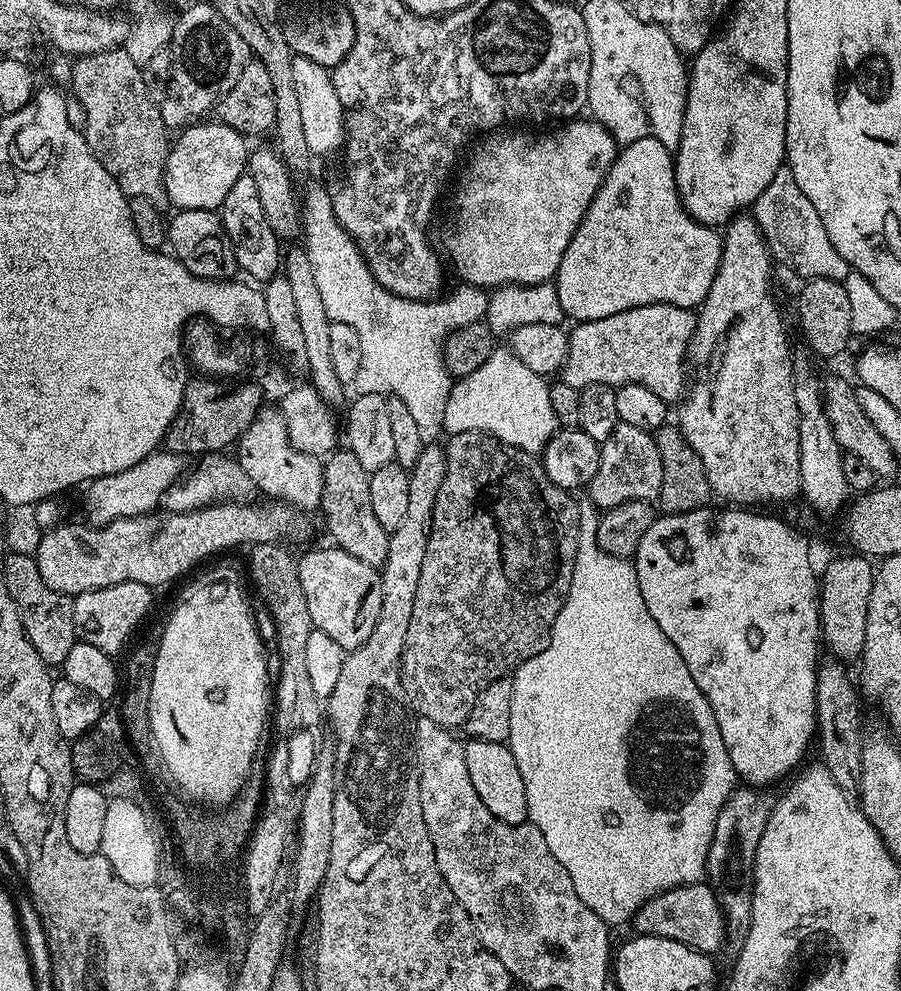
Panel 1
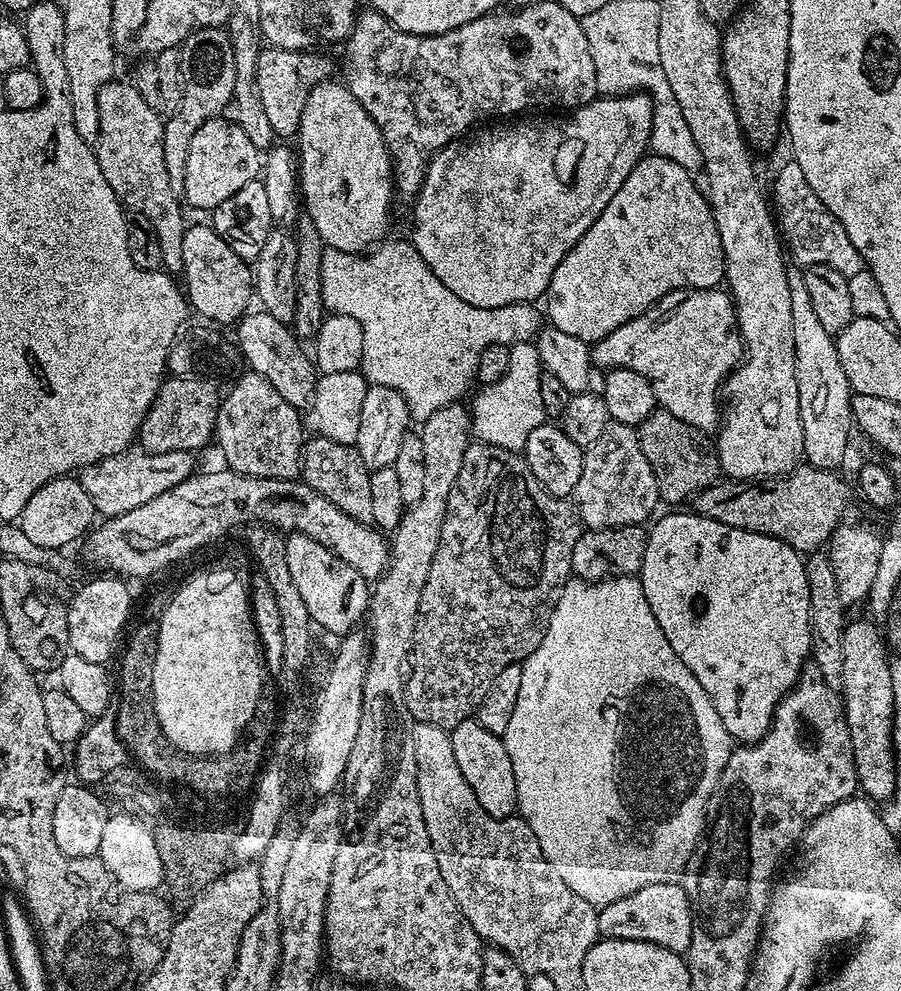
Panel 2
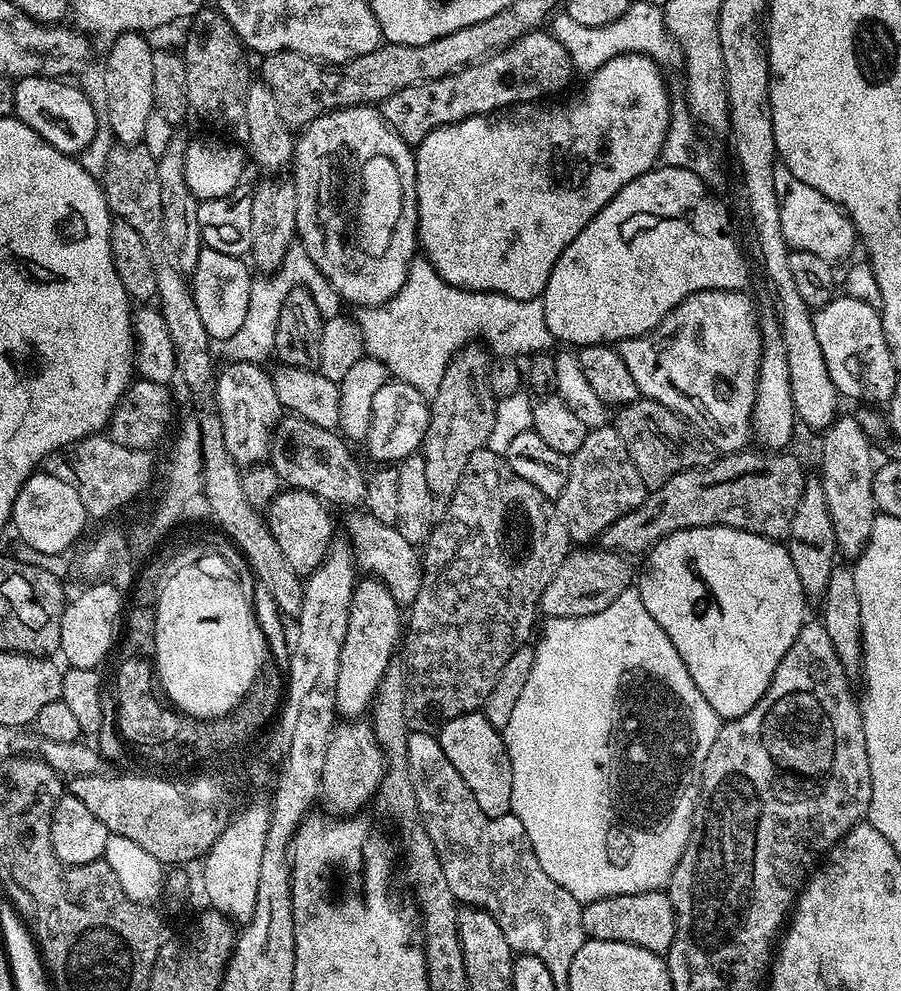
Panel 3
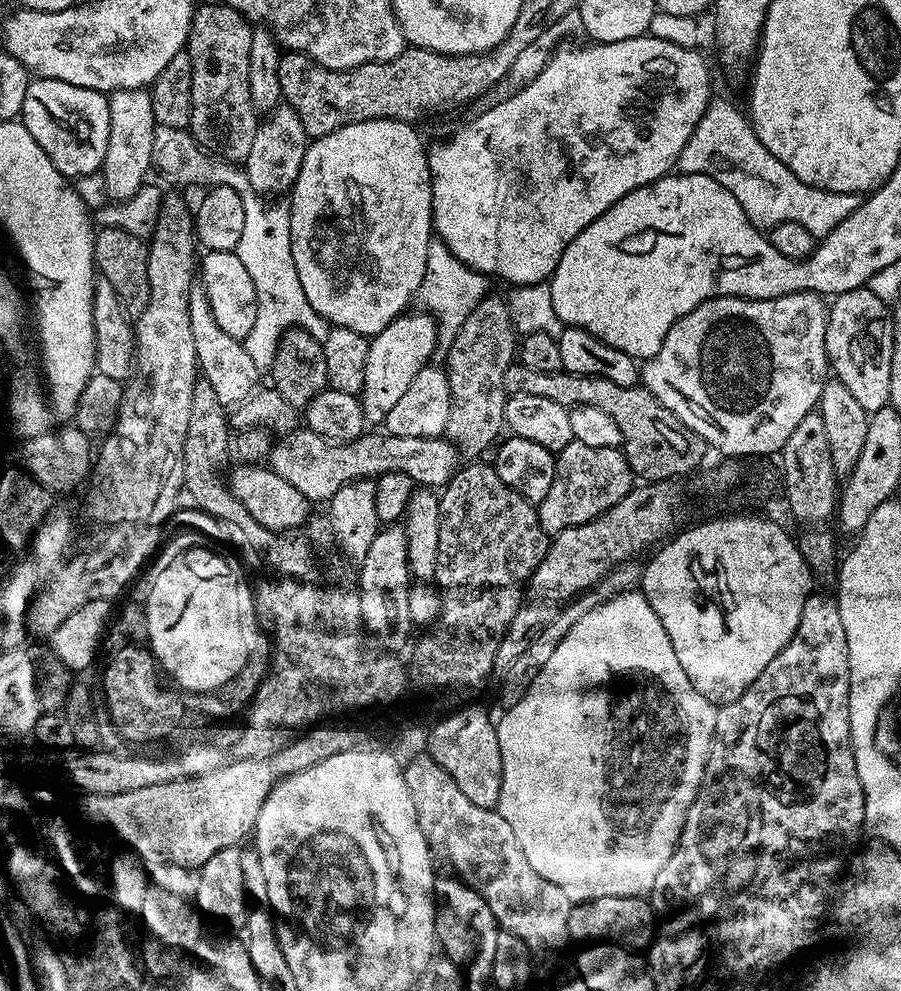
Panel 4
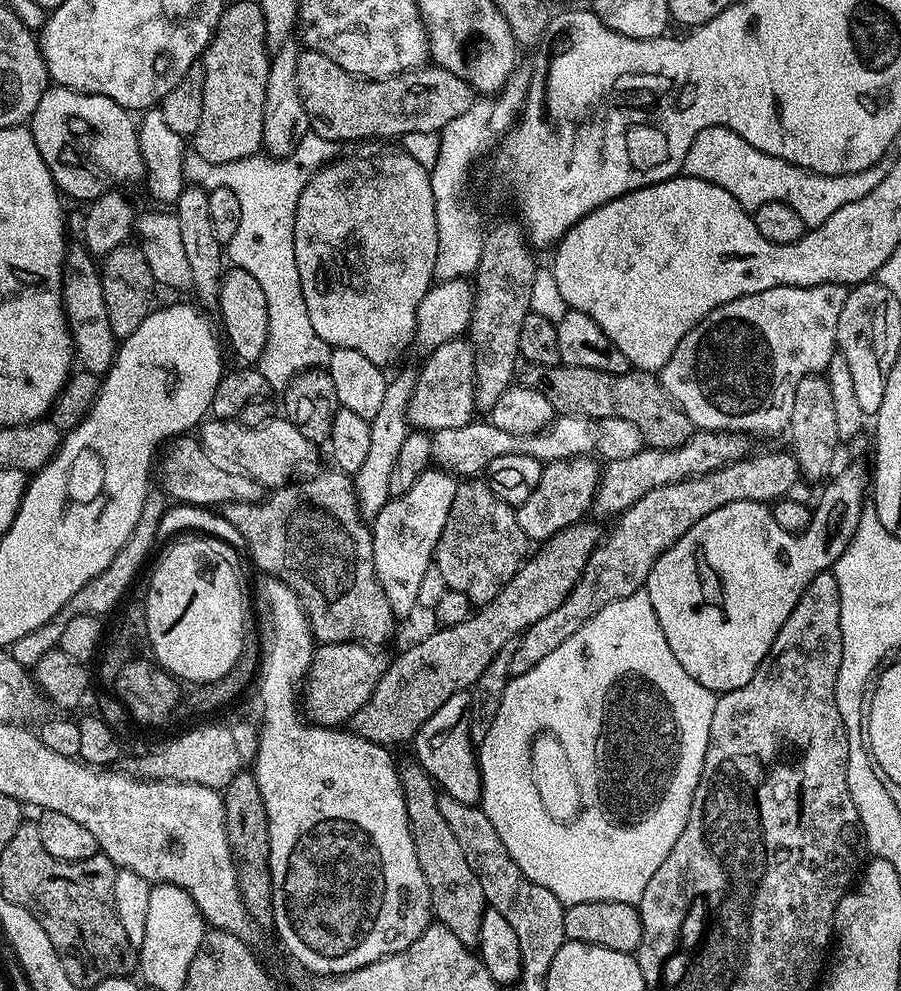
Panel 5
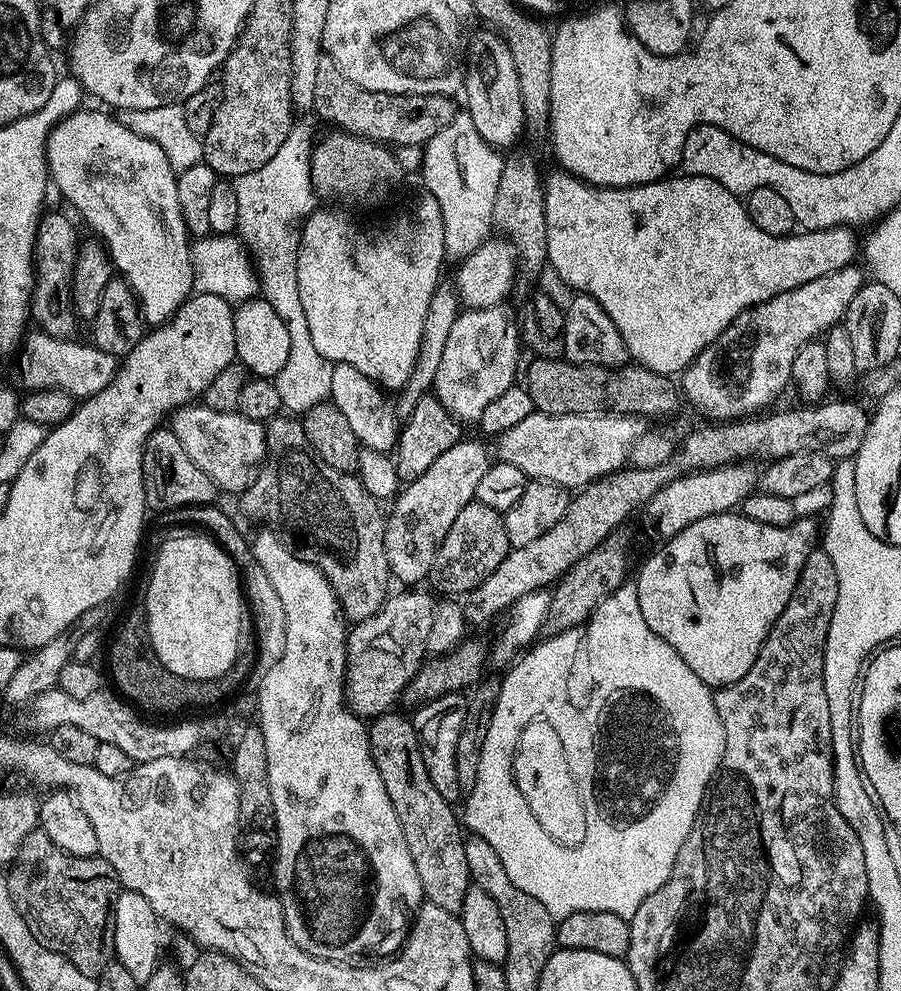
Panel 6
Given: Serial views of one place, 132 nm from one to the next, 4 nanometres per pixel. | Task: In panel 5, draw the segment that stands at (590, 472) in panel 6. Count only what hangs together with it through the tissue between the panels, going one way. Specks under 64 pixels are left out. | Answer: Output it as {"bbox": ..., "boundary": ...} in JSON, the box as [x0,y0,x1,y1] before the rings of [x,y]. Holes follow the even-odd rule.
{"bbox":[432,416,599,478],"boundary":[[[560,416],[543,431],[524,436],[508,434],[506,430],[484,420],[482,424],[473,422],[435,433],[432,436],[432,459],[445,472],[451,472],[460,478],[476,478],[487,469],[494,458],[501,457],[502,454],[524,453],[543,463],[589,455],[597,449],[598,436],[599,425],[584,416]]]}

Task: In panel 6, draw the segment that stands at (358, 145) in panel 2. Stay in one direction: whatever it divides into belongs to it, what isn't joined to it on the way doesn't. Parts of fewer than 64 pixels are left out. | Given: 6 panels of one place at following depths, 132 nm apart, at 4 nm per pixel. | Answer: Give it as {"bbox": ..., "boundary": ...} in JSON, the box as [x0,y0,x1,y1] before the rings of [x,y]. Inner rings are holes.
{"bbox":[296,195,446,390],"boundary":[[[421,195],[422,198],[409,210],[405,216],[400,216],[389,228],[384,228],[381,232],[376,232],[373,236],[367,236],[360,232],[356,224],[351,224],[348,220],[340,220],[339,211],[320,212],[313,210],[308,213],[299,229],[300,247],[296,250],[296,269],[298,270],[298,298],[302,298],[302,310],[306,314],[306,323],[310,325],[310,338],[314,342],[314,347],[322,358],[331,360],[333,364],[349,364],[354,366],[354,370],[362,370],[366,378],[370,378],[374,383],[380,385],[381,389],[399,390],[410,378],[410,374],[416,365],[418,358],[418,346],[422,338],[422,322],[426,322],[426,306],[430,306],[430,298],[434,294],[437,284],[442,279],[440,267],[446,264],[444,254],[444,227],[442,226],[442,210],[438,210],[438,202],[430,195]]]}

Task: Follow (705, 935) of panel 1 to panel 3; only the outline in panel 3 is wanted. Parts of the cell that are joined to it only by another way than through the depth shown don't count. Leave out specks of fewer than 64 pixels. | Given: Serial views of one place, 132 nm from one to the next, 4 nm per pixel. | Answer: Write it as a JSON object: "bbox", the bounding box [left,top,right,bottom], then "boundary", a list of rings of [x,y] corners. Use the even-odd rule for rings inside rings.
{"bbox":[582,891,676,954],"boundary":[[[667,891],[643,892],[642,894],[622,894],[610,898],[598,898],[582,907],[582,930],[590,940],[602,942],[626,942],[666,954],[676,933],[676,911]]]}

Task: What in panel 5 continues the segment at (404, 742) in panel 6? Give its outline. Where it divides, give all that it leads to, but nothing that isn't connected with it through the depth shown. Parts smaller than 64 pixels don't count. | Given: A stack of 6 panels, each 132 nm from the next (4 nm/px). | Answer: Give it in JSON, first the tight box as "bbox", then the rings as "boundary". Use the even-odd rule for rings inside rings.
{"bbox":[399,763,486,949],"boundary":[[[411,763],[399,765],[400,792],[406,802],[406,818],[410,834],[414,838],[418,866],[422,870],[422,878],[426,878],[426,886],[432,899],[433,917],[444,924],[446,930],[450,930],[450,934],[458,938],[458,942],[475,949],[480,943],[486,907],[482,882],[478,882],[478,874],[470,870],[470,862],[466,862],[466,854],[462,854],[462,846],[458,843],[458,838],[454,838],[454,830],[450,830],[446,818],[442,818],[437,785],[420,763]]]}

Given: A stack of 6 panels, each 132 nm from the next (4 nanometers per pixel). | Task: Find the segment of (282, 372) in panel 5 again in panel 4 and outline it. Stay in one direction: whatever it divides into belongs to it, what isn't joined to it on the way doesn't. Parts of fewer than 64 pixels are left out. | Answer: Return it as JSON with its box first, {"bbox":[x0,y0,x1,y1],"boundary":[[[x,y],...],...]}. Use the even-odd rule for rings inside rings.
{"bbox":[150,124,330,370],"boundary":[[[157,124],[150,154],[152,155],[153,169],[157,173],[160,171],[172,184],[197,184],[200,190],[217,188],[221,184],[222,186],[230,186],[230,190],[234,190],[238,194],[238,198],[242,198],[242,210],[246,210],[246,226],[242,226],[242,238],[238,238],[238,246],[235,251],[238,258],[242,258],[242,266],[246,266],[246,270],[250,273],[256,291],[254,330],[250,330],[250,334],[246,334],[246,338],[242,342],[246,354],[250,354],[254,366],[258,366],[261,370],[271,369],[282,334],[292,328],[306,330],[316,340],[323,342],[328,337],[330,325],[327,320],[323,320],[316,313],[314,306],[310,306],[310,302],[306,302],[306,290],[302,290],[302,282],[298,282],[298,270],[294,266],[294,254],[290,250],[290,242],[292,241],[290,238],[291,207],[287,203],[269,202],[265,197],[259,196],[254,190],[254,186],[250,186],[243,167],[227,160],[213,158],[197,145],[196,139],[194,139],[188,128],[175,128],[174,126]]]}

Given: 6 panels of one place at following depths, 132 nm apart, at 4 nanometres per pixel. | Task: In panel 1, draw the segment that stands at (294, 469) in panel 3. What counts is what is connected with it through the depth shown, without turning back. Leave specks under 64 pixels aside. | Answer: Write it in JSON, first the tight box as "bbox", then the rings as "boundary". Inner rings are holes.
{"bbox":[319,450,390,570],"boundary":[[[333,450],[323,457],[324,481],[319,515],[324,515],[324,524],[332,535],[331,543],[358,562],[380,570],[386,562],[386,550],[390,550],[389,533],[378,523],[374,505],[370,503],[370,474],[362,470],[362,462],[347,450]]]}

